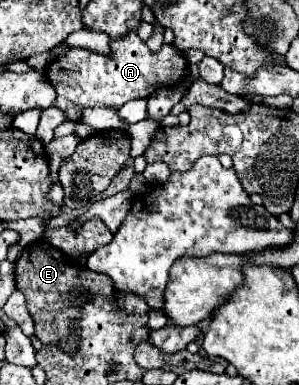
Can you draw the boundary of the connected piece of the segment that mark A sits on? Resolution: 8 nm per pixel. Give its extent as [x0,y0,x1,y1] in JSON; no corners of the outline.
[45,31,189,121]

